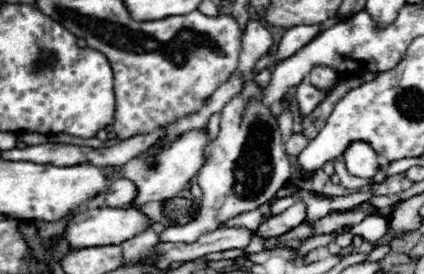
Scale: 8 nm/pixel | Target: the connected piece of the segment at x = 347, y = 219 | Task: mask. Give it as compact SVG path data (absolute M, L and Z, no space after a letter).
M396 202L394 206L388 208L358 208L358 210L348 210L348 212L334 212L328 214L324 218L320 218L318 222L312 224L312 234L332 234L336 230L342 230L346 226L354 226L360 224L368 214L382 214L382 216L390 216L396 206L400 206L400 202Z

